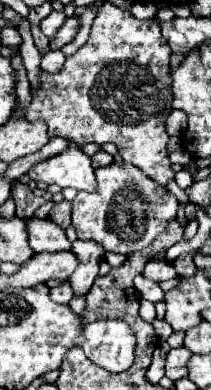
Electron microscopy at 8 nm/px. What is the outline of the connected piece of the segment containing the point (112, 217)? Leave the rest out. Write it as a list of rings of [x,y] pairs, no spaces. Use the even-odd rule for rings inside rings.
[[[112,163],[108,167],[96,169],[96,181],[96,193],[80,191],[72,201],[72,225],[78,233],[78,239],[98,241],[106,251],[126,255],[150,247],[152,241],[156,241],[156,237],[176,217],[176,197],[168,189],[158,187],[130,163]]]

